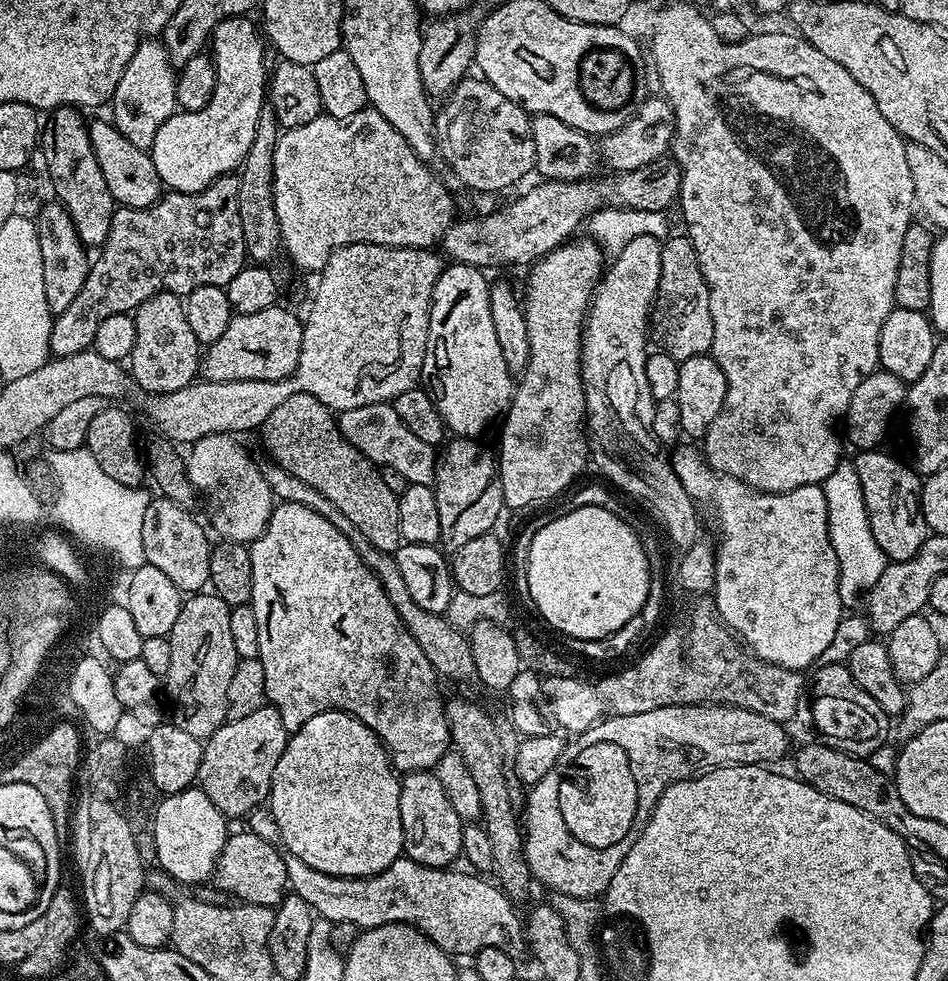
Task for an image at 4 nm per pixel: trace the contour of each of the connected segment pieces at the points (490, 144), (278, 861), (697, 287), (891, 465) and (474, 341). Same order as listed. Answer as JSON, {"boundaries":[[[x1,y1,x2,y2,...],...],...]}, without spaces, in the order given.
{"boundaries":[[[465,78,446,98,452,103,452,117,442,124,442,156,448,159,452,172,468,188,476,192,500,192,511,184,516,184,529,171,533,171,536,162,536,151,532,141,532,122,529,113,519,104,515,104,502,90,494,90,494,86,483,78]],[[249,830,233,831,222,846,222,854,218,854,216,869,212,871,210,880,239,903,275,909,289,891,284,857,275,843,260,838,258,834]],[[669,235,662,243,662,278,650,313,650,332,661,349,675,360,707,356,714,342,714,318,710,318,710,294,687,235]],[[860,450,854,463,858,482,862,482,862,498,866,498,866,514,870,518,870,530,874,530,874,542,882,546,889,561,915,560,918,550,929,538,928,523,920,509,920,485,922,477,911,463,891,456,885,450]],[[449,263,433,288,428,348,420,371,449,433,479,437,507,413,514,399,514,377,502,358,490,315,490,280,481,269]]]}

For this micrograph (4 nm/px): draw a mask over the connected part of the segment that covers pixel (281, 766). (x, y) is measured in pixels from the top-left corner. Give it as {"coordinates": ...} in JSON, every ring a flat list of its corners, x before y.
{"coordinates":[[347,712,314,714,288,737,286,750,274,766,272,793,266,804,277,823,279,843,287,855,294,855,314,870,336,876,364,877,378,875,402,856,404,831,400,813,402,780,392,767,387,748,358,718]]}

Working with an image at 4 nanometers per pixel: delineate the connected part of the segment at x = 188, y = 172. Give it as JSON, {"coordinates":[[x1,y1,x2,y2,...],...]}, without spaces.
{"coordinates":[[229,16,211,37,210,55,216,65,216,85,214,98,210,98,207,106,197,112,177,111,158,126,150,155,165,189,206,190,220,176,235,173,253,151,260,115,266,112,266,68,264,72,265,45,261,33,250,21,248,16]]}

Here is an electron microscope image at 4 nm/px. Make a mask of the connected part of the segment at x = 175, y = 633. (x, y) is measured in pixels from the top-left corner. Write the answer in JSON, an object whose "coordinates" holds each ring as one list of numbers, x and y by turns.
{"coordinates":[[211,591,189,595,180,605,178,622,174,622,167,635,170,670,166,677,166,700,170,705,170,722,202,742,228,720,226,694,238,659,230,634,231,613,232,608]]}

